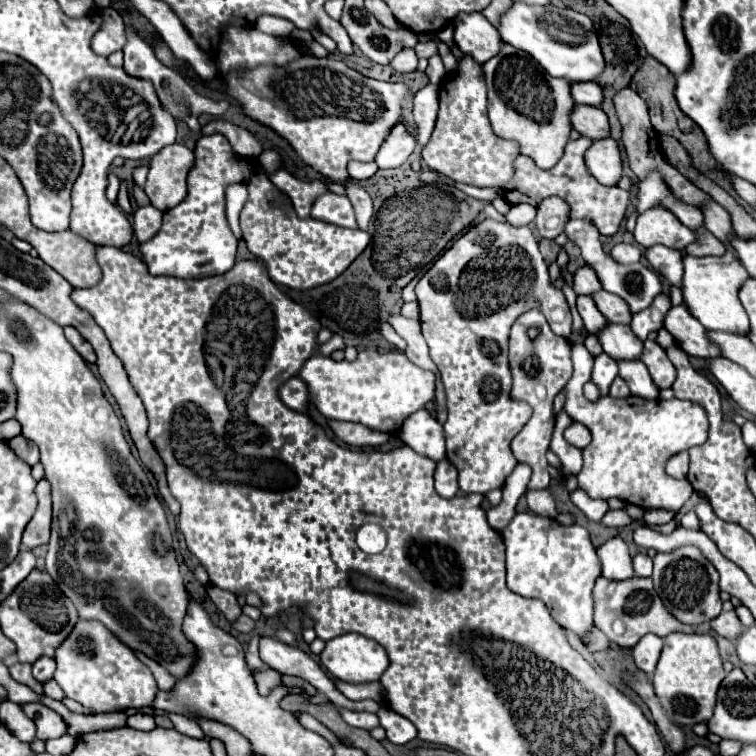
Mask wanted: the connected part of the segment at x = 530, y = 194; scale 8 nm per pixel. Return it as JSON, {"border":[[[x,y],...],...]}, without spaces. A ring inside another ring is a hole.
{"border":[[[580,136],[578,140],[570,140],[566,144],[564,156],[550,170],[538,168],[534,164],[534,160],[520,154],[514,162],[514,178],[504,188],[504,198],[510,204],[526,202],[526,204],[538,206],[548,196],[560,196],[570,204],[572,218],[588,218],[594,222],[594,226],[600,230],[600,234],[606,234],[606,236],[616,234],[616,230],[620,228],[620,222],[624,220],[624,214],[630,206],[630,192],[626,192],[618,186],[606,188],[606,186],[598,184],[598,180],[590,174],[586,162],[584,162],[584,154],[590,146],[592,146],[592,140],[584,138],[584,136]]]}

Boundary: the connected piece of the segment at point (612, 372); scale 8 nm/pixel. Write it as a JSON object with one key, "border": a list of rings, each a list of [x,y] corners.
{"border":[[[600,354],[594,360],[594,370],[592,370],[592,382],[598,384],[602,396],[608,394],[608,388],[612,384],[612,380],[618,376],[618,362],[612,360],[608,354]]]}

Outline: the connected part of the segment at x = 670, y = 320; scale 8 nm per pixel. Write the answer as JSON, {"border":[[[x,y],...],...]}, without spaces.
{"border":[[[686,304],[672,306],[666,314],[664,328],[674,336],[676,344],[688,354],[688,356],[702,356],[702,358],[718,358],[722,356],[722,350],[718,344],[714,344],[706,328],[690,314]]]}

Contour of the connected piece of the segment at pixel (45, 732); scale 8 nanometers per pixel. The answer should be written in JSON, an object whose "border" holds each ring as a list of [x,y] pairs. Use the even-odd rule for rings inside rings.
{"border":[[[24,704],[22,710],[34,720],[36,724],[36,738],[40,740],[50,740],[50,738],[60,738],[68,732],[66,722],[62,720],[62,716],[42,704]]]}

